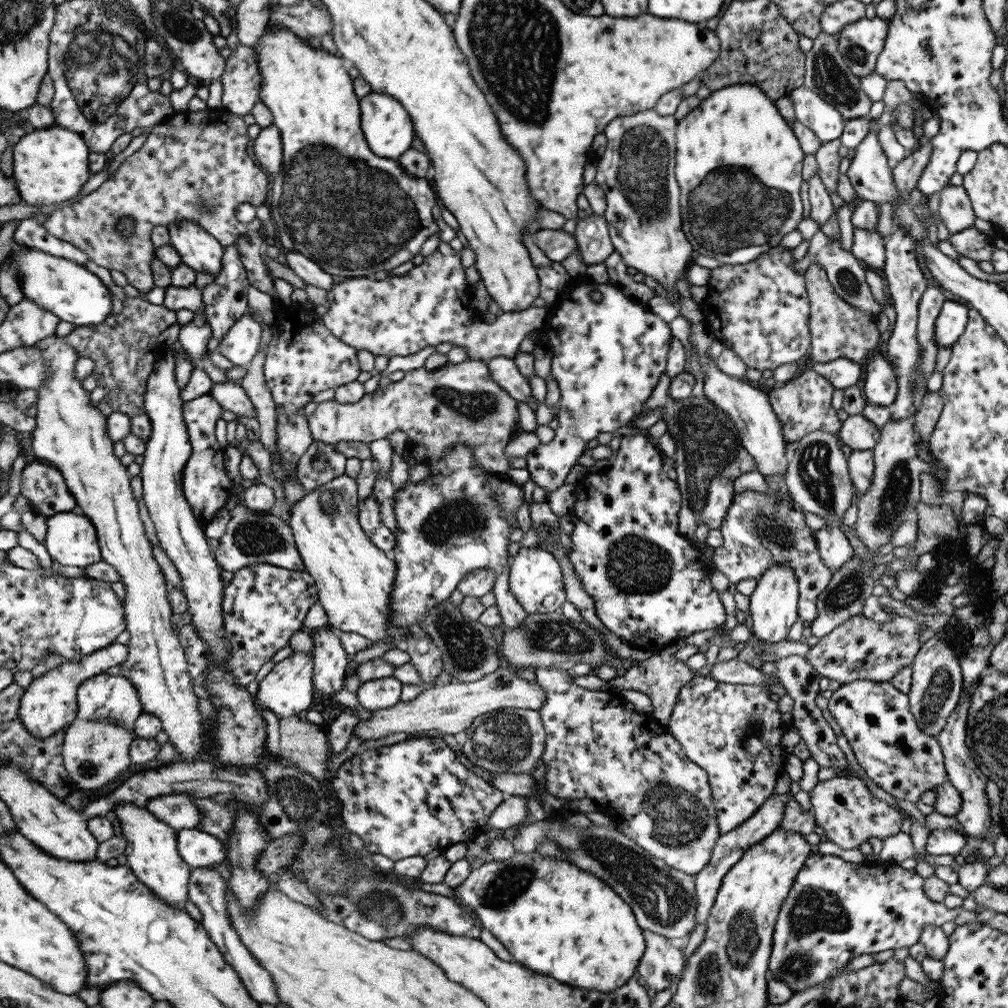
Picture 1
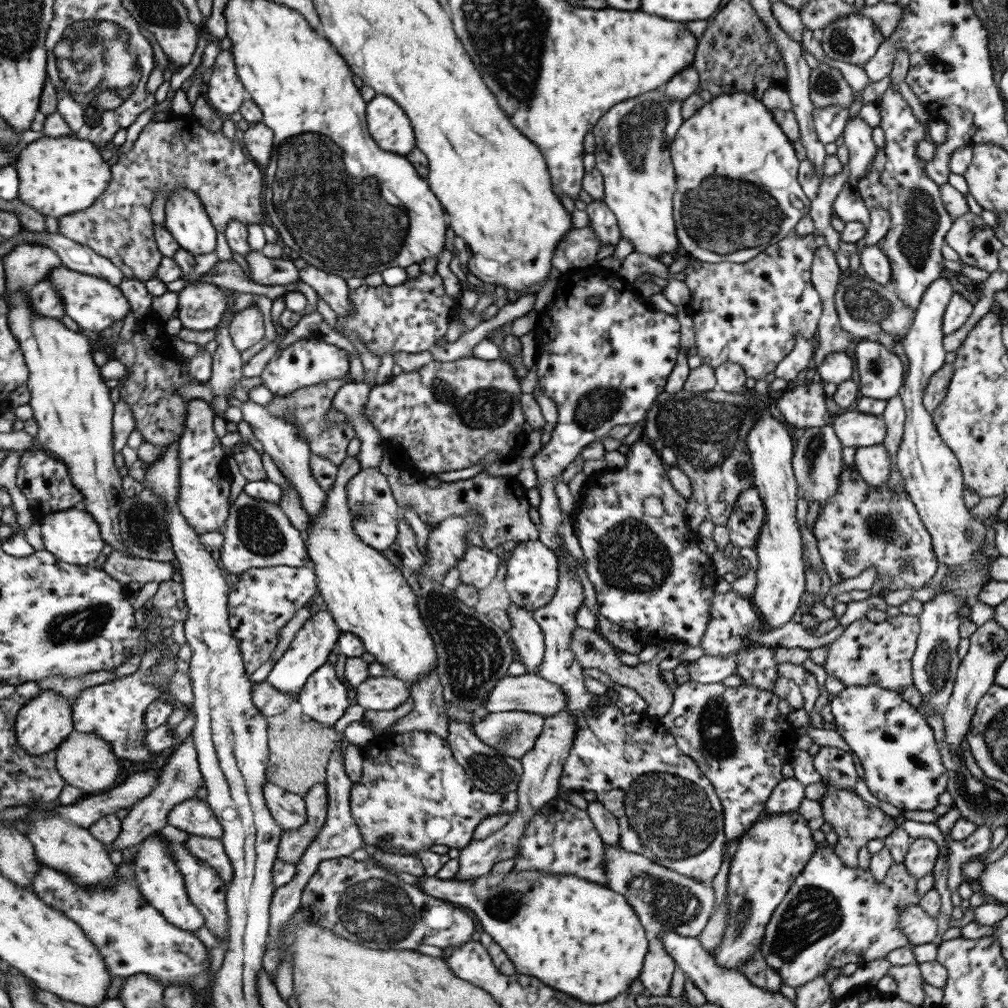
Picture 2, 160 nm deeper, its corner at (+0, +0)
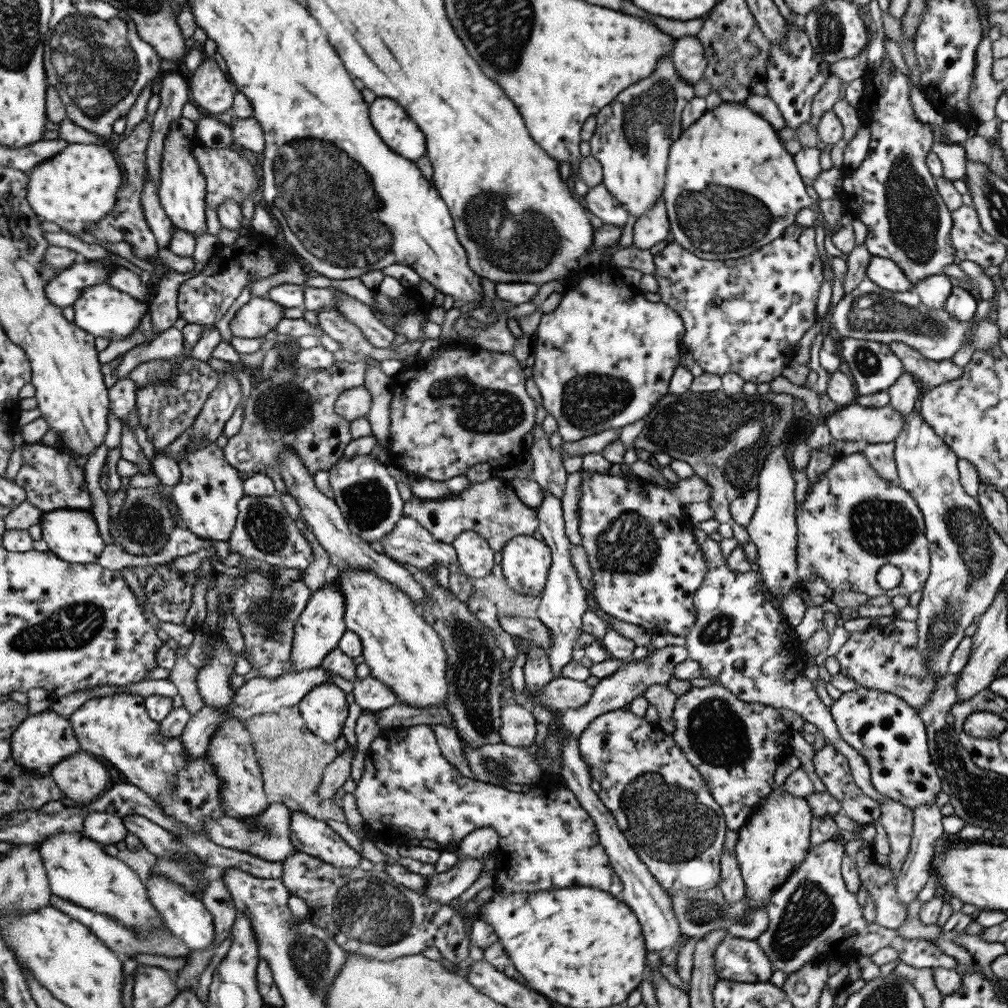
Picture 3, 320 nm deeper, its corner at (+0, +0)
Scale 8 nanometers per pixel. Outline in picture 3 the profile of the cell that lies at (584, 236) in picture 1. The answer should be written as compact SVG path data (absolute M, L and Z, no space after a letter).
M602 182L588 188L582 197L585 200L587 210L599 217L604 225L615 225L623 228L628 212Z

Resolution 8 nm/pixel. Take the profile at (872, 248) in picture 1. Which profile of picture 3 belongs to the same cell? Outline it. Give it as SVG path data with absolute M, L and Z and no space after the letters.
M872 256L866 266L866 278L885 290L893 292L910 290L909 279L905 278L902 270L888 258Z

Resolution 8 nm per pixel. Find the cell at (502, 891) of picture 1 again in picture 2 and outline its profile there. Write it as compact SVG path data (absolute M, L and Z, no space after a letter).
M523 869L519 870L517 873L511 870L510 872L497 875L491 875L491 872L489 872L467 881L453 881L452 879L439 880L436 877L429 878L429 876L422 875L419 876L419 884L417 884L417 888L421 889L421 892L424 892L427 896L450 902L470 913L477 921L478 929L487 934L495 943L497 943L501 948L501 951L503 951L503 953L507 955L507 958L513 963L517 973L541 980L541 982L549 986L549 988L559 990L559 992L563 992L563 994L569 994L569 996L573 996L573 998L579 1002L584 1002L585 1004L601 1004L602 1002L609 1001L618 996L618 994L628 990L629 984L631 984L636 977L638 978L639 973L641 972L642 962L647 953L647 933L641 926L637 915L634 914L634 910L629 904L627 904L625 898L620 894L613 892L609 887L601 887L597 883L589 882L572 875L547 876L541 875L541 873L537 873L537 871Z

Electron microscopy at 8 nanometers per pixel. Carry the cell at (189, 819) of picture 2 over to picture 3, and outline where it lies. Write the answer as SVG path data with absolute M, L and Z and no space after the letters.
M269 804L263 814L251 818L247 823L235 818L209 819L203 823L203 833L218 846L251 853L257 858L271 862L283 861L293 849L289 844L289 809L283 804Z

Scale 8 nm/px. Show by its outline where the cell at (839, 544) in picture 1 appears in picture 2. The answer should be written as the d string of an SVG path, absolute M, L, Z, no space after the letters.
M843 465L839 481L835 492L820 506L812 526L816 549L832 584L855 578L869 566L874 566L875 578L879 578L881 589L888 588L893 592L901 588L920 588L935 574L938 562L930 545L929 533L925 530L914 504L905 493L877 490L876 487L869 486L861 480L854 467L847 468Z

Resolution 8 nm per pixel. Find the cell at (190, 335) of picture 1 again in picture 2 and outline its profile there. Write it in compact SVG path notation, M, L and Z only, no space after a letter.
M209 282L191 283L180 291L178 318L189 330L216 330L226 306L226 292L219 286Z

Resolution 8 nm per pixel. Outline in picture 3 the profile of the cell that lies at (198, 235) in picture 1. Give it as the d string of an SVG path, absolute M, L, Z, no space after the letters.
M179 117L171 124L171 130L165 139L162 162L160 201L175 227L192 232L195 236L205 234L207 230L207 179L203 174L198 158L194 155L194 141L197 136L197 124L189 118Z

